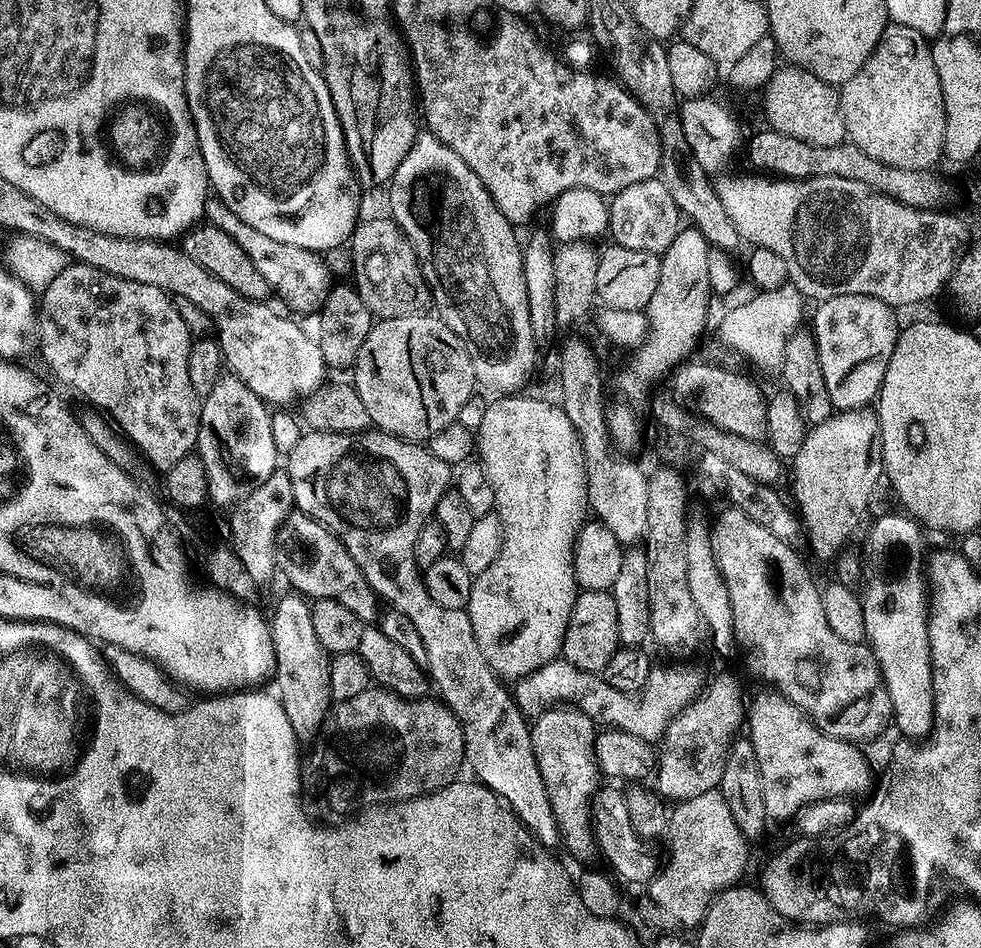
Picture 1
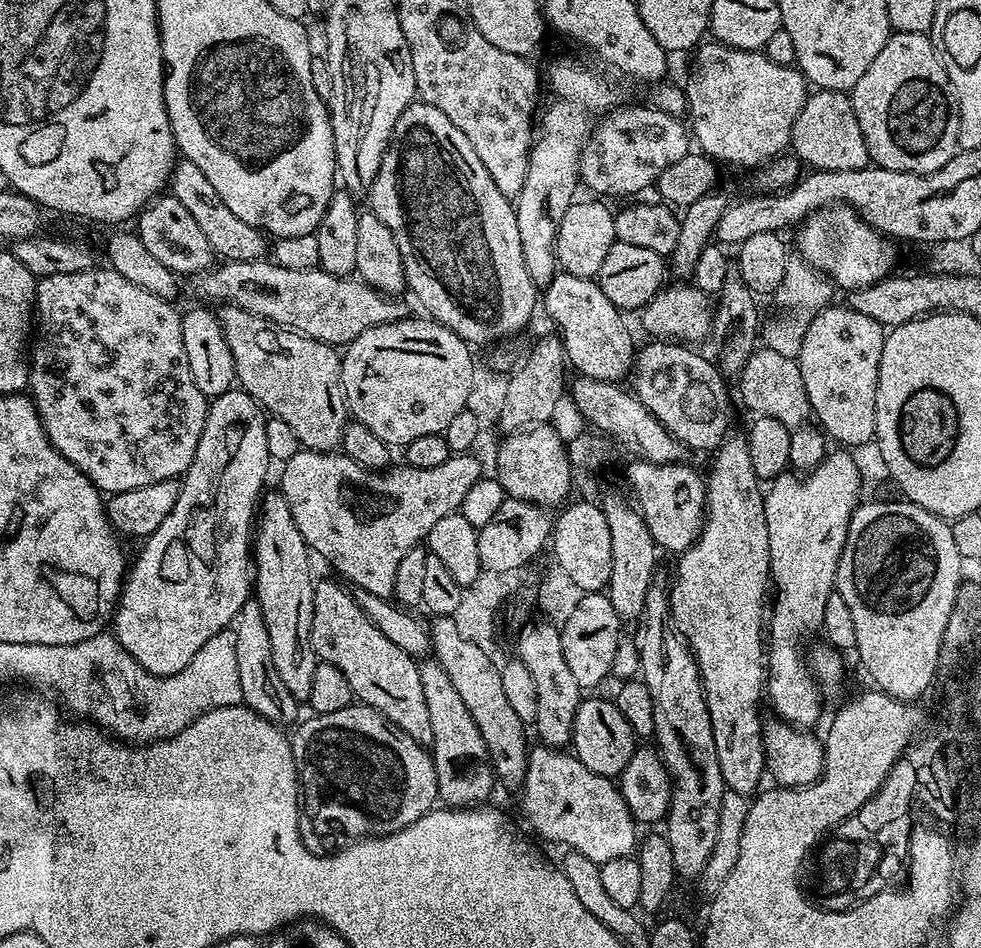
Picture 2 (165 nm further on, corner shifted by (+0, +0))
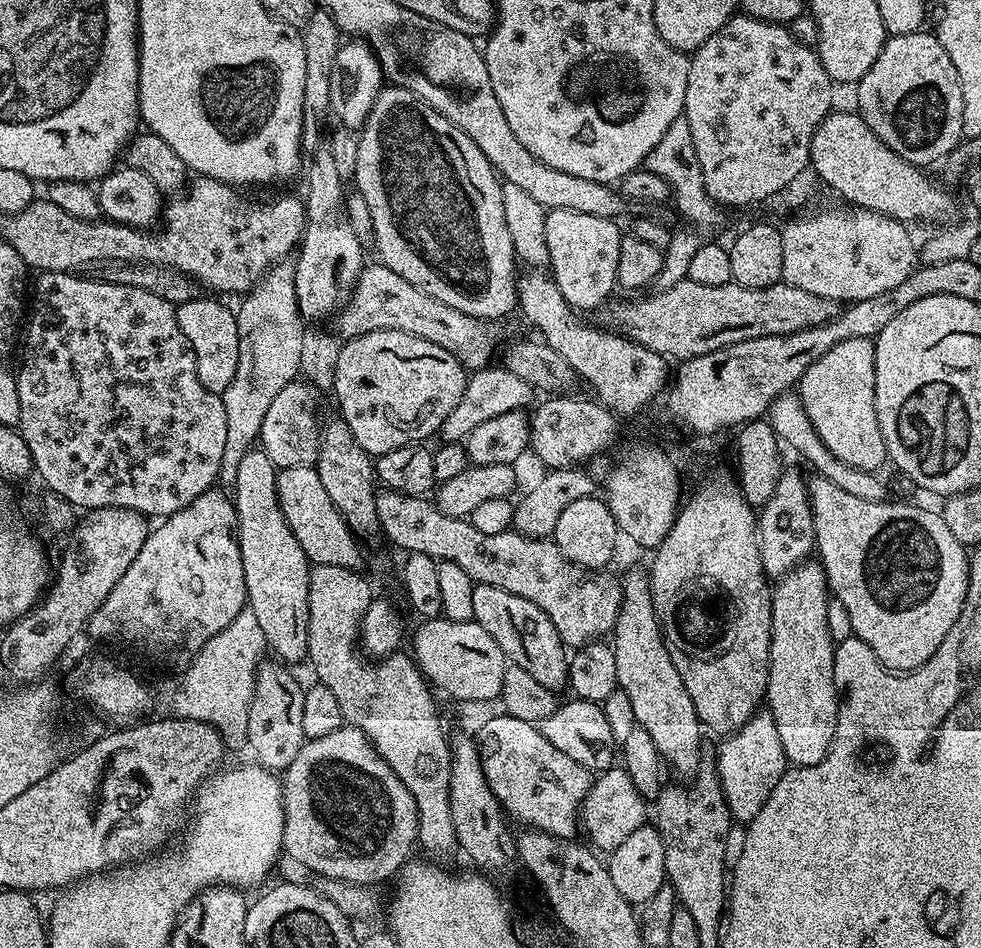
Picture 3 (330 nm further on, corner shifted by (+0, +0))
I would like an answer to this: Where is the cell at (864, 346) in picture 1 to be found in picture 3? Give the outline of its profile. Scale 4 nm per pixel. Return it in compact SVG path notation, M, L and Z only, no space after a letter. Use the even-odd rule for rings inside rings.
M846 338L838 346L830 346L826 354L810 365L802 374L798 395L818 438L826 444L826 450L846 464L863 472L876 472L888 460L888 451L882 438L882 430L876 417L876 345L866 338Z

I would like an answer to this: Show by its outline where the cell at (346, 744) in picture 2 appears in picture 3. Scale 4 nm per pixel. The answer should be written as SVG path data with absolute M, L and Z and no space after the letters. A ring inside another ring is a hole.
M345 726L334 730L334 734L305 740L304 745L298 750L298 754L294 754L294 762L290 762L290 766L284 769L282 773L282 787L284 790L283 851L290 858L298 858L298 862L302 862L302 866L306 866L309 873L326 878L338 878L347 884L377 886L376 884L390 879L392 875L393 879L409 863L410 857L408 855L411 854L412 847L415 849L418 844L416 834L418 830L418 810L414 806L414 798L410 794L410 790L406 790L406 786L402 786L398 774L394 774L394 770L390 770L390 766L376 753L374 746L366 738L366 734L362 734L362 730Z

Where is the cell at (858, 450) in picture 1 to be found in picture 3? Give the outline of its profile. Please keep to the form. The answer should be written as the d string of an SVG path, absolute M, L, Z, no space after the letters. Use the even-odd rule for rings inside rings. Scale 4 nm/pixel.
M812 558L779 577L772 588L772 641L768 659L766 708L774 718L778 748L783 759L798 768L809 768L822 762L836 733L838 697L834 682L834 642L830 638L830 626L826 626L829 599L830 589L824 567Z

